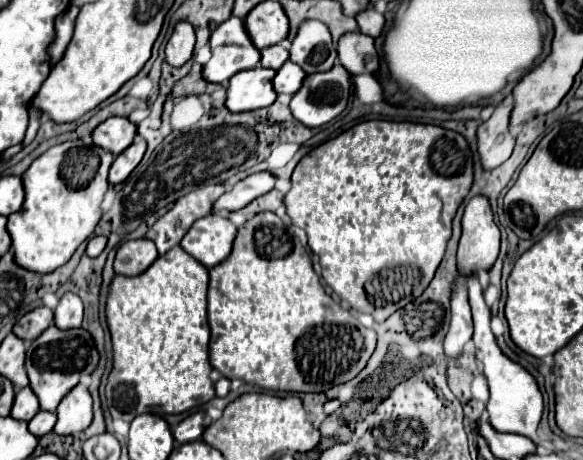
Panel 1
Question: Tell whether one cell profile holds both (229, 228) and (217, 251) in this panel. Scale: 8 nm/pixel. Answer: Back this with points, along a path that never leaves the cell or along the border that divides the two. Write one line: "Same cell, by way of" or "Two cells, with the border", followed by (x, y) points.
Same cell, by way of (222, 240)

